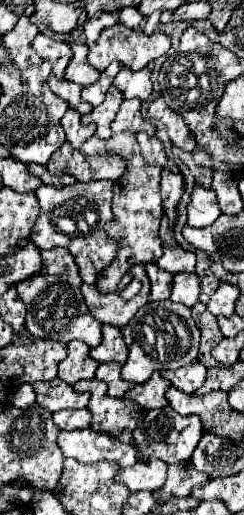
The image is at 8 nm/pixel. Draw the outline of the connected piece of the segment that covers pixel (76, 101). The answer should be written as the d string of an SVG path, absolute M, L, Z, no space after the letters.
M54 75L48 77L48 85L50 85L52 93L56 93L60 99L64 99L68 103L68 107L74 109L74 111L78 111L80 115L86 115L86 113L92 111L92 105L86 103L86 101L82 101L82 97L80 97L82 85L70 83L66 79L56 79Z

